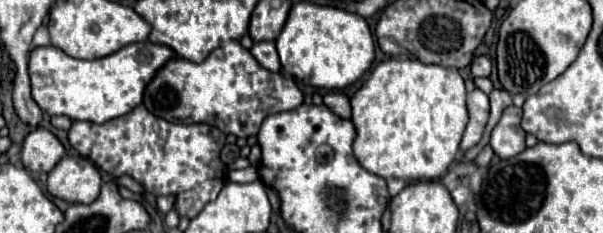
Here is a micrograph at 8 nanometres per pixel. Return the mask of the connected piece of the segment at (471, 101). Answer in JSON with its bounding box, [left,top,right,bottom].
[460,89,490,151]

